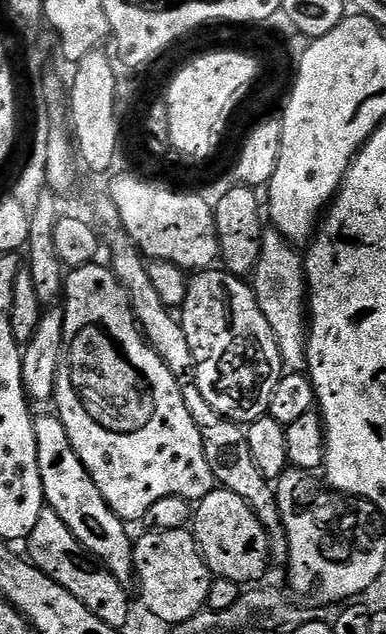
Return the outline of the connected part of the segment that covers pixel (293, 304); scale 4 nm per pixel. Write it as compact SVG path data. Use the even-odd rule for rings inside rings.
M269 229L263 234L261 255L259 262L255 265L255 270L251 274L251 286L258 299L258 306L262 313L269 320L269 325L277 336L278 347L281 351L284 366L291 371L301 371L307 364L307 335L309 332L307 326L307 294L306 285L306 266L302 256L297 255L296 249L287 238L281 236L278 230Z

